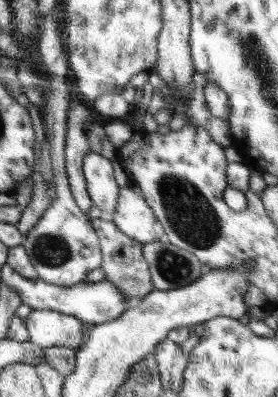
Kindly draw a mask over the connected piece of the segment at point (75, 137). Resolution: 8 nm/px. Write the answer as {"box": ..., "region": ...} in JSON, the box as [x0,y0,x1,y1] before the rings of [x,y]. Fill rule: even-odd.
{"box":[65,101,118,215],"region":[[[76,101],[69,109],[67,120],[67,135],[65,148],[65,169],[68,177],[70,192],[74,197],[76,206],[86,215],[86,212],[93,207],[90,195],[87,191],[87,182],[83,175],[82,165],[83,156],[90,152],[96,152],[102,156],[109,158],[117,158],[118,149],[110,144],[110,140],[106,136],[103,120],[96,112],[92,112],[80,101]]]}

